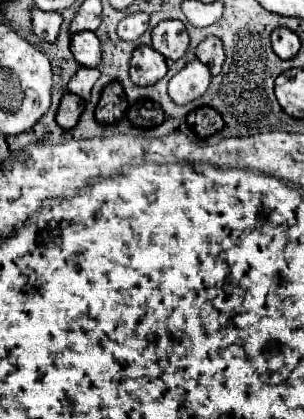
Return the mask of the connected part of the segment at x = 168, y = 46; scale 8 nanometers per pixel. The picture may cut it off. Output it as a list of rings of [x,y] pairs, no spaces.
[[[162,20],[152,28],[152,48],[168,60],[180,60],[188,42],[188,32],[180,20]]]

